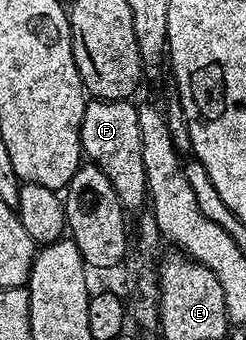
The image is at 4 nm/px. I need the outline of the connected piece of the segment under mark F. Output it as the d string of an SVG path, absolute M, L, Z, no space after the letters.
M91 98L84 109L82 150L85 158L100 168L108 181L112 181L112 189L116 189L123 208L127 212L138 213L147 206L148 192L142 164L140 117L138 107L132 104L133 102L120 99Z

